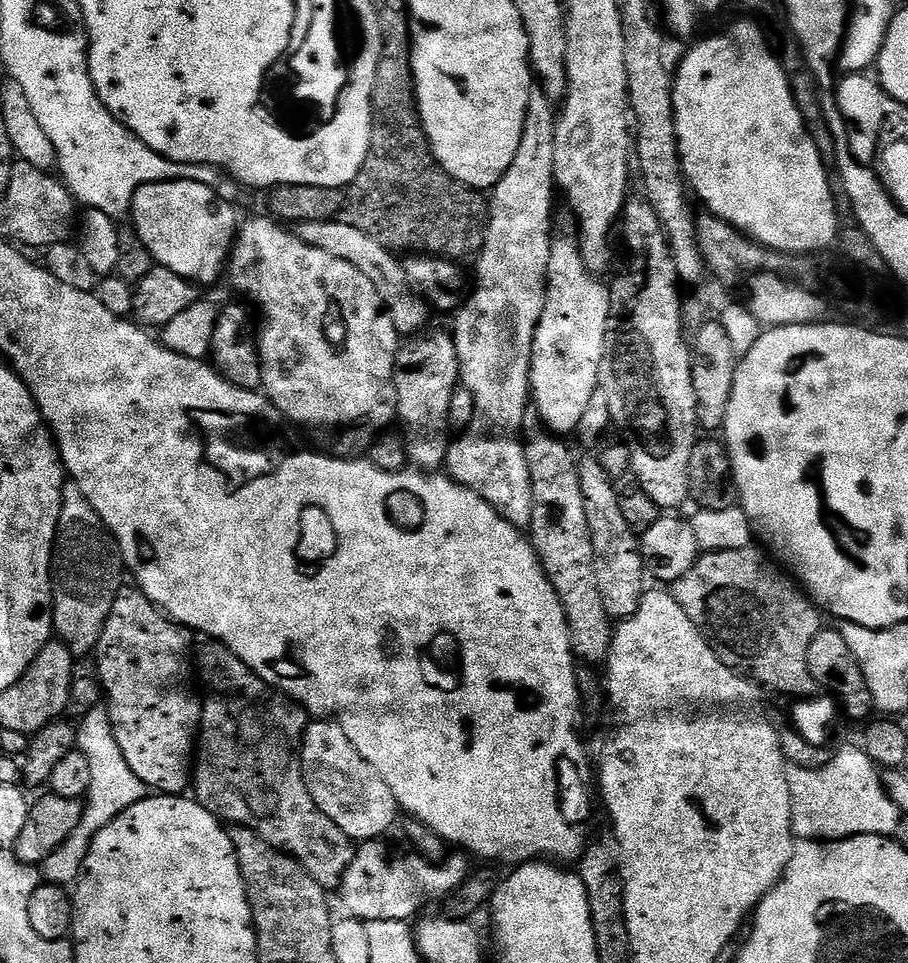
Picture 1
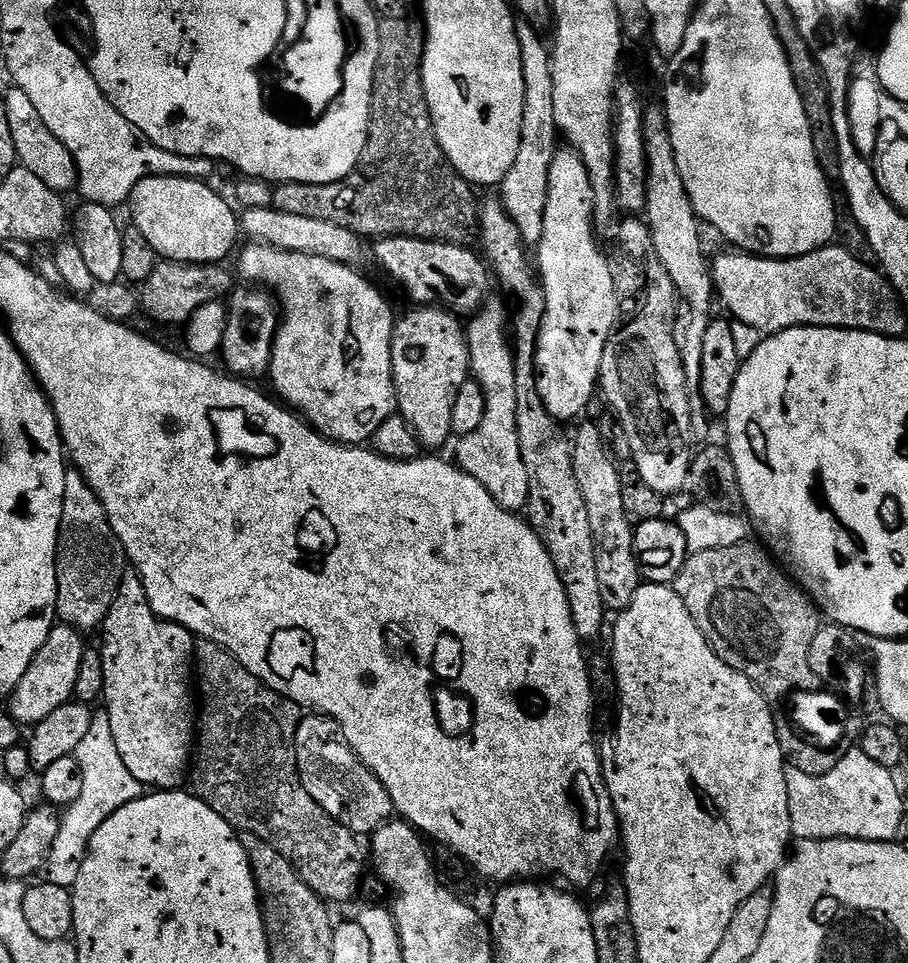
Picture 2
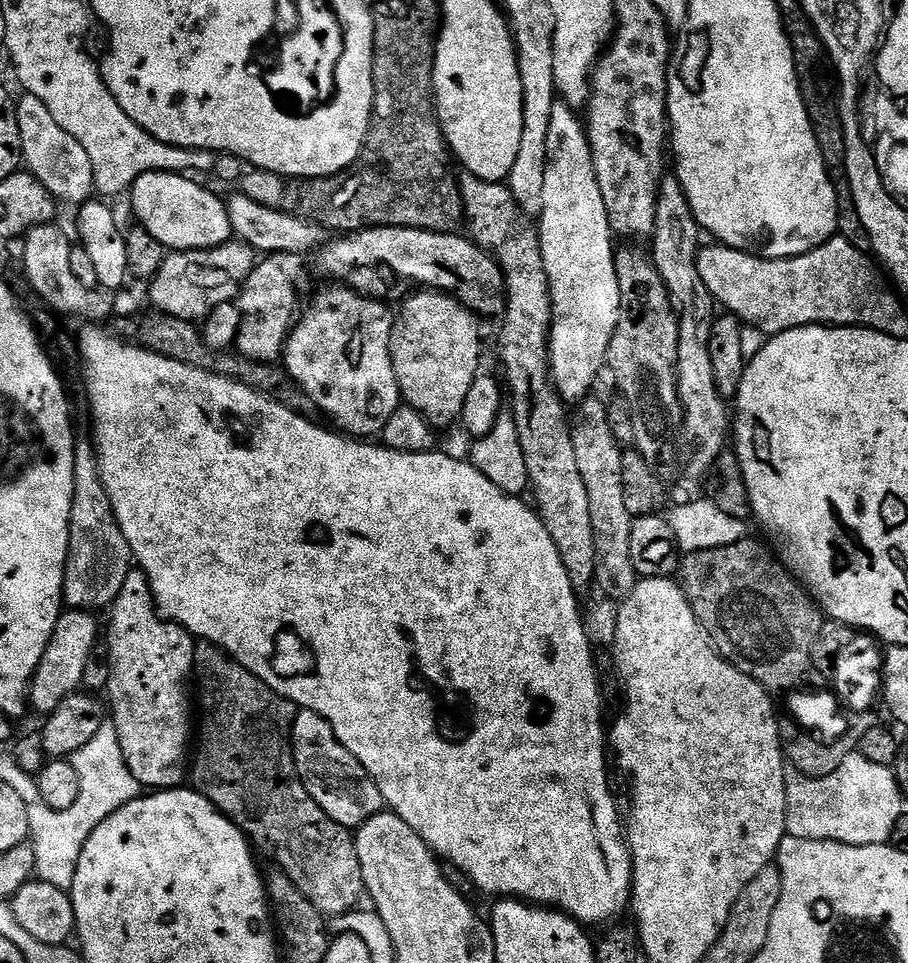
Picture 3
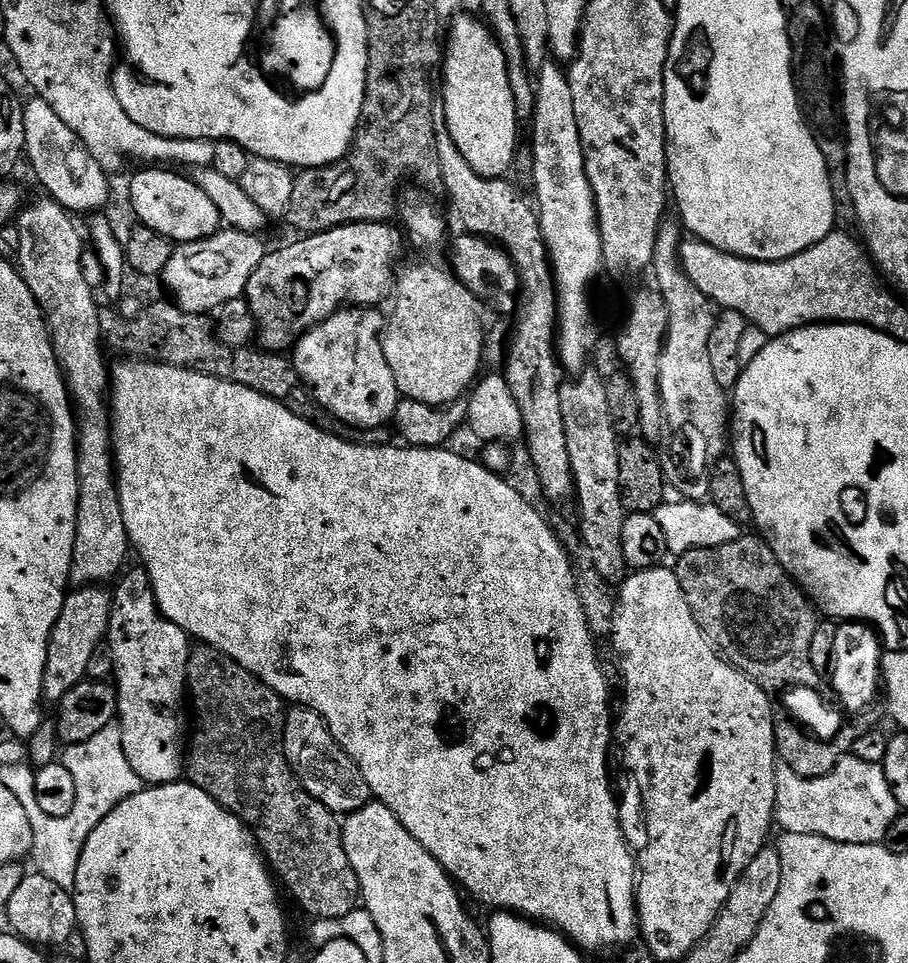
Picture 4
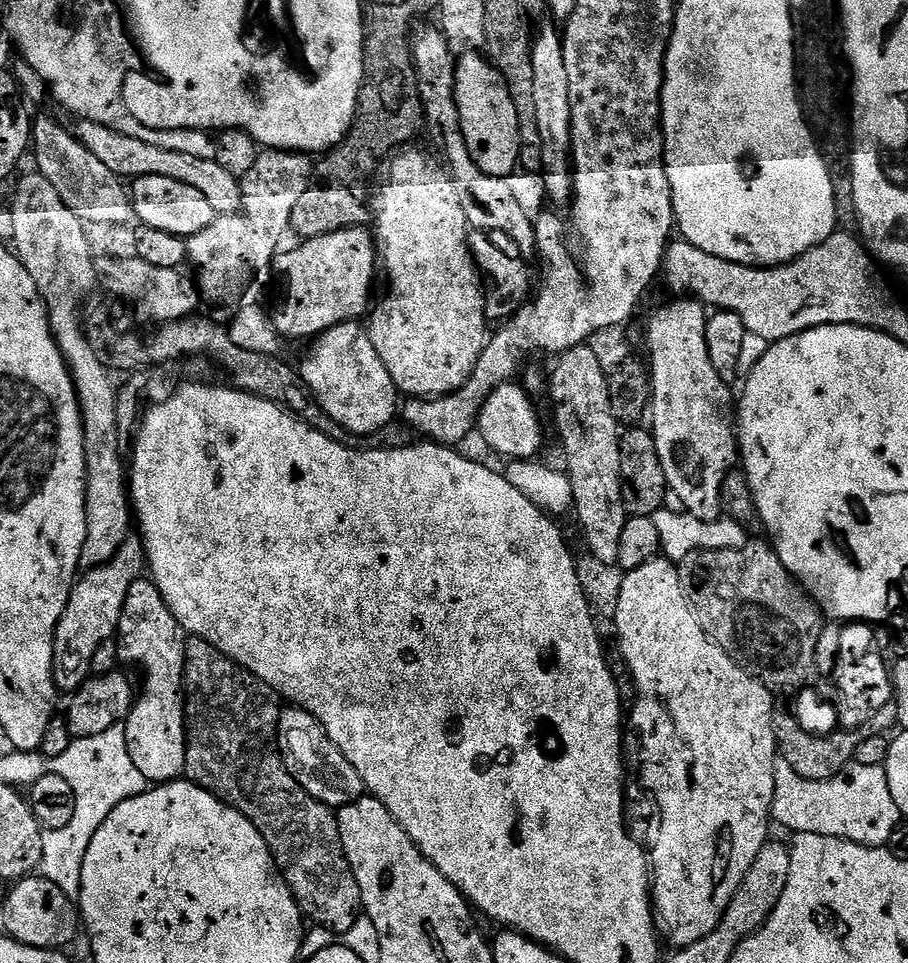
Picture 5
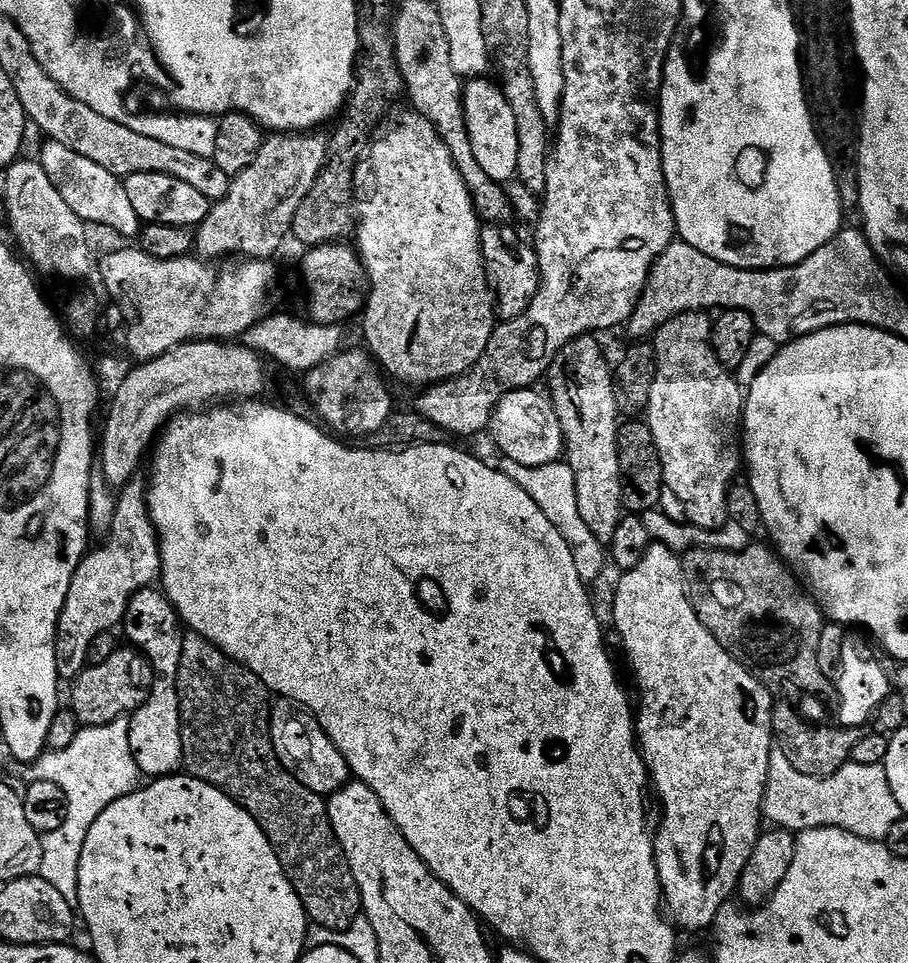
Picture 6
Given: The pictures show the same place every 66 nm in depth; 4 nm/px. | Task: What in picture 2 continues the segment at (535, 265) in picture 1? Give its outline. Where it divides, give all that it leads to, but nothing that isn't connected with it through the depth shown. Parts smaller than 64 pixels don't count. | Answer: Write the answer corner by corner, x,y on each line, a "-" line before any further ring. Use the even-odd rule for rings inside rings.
531,23
516,25
518,46
522,50
522,78
526,82
526,98
522,106
522,138
518,146
518,158
510,166
504,183
499,185
498,196
503,200
510,218
518,226
525,245
539,245
542,238
542,222
546,214
546,190
550,162
558,150
558,129
554,122
554,78
552,77
552,49
-
492,298
481,304
469,319
473,320
467,321
466,324
468,353
472,363
470,372
482,386
486,398
486,410
482,414
482,422
479,423
478,430
459,437
460,445
456,448
454,460
462,471
478,478
478,482
482,482
482,486
486,486
486,490
490,490
494,502
498,502
498,506
502,506
504,511
519,513
528,507
528,475
526,474
526,462
522,462
522,446
518,438
518,406
514,391
514,354
509,336
510,312
505,301
500,300

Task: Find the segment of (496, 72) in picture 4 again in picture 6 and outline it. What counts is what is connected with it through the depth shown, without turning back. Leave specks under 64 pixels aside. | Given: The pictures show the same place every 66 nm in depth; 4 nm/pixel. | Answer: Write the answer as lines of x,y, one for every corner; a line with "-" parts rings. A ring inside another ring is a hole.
472,78
464,85
464,117
466,130
470,134
470,146
474,146
474,158
478,158
478,166
490,174
497,182
513,179
518,170
518,126
514,123
514,114
510,110
510,102
502,94
499,83
488,78

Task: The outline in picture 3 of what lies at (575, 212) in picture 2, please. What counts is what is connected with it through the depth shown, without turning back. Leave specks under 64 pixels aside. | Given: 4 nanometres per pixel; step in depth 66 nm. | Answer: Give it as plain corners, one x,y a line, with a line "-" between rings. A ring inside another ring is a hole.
563,102
554,104
550,110
550,124
546,130
546,178
542,185
542,210
538,217
538,227
540,229
540,245
542,246
542,262
546,262
546,274
550,282
550,290
552,291
552,336
548,340
548,357
552,363
552,380
556,384
558,394
565,402
579,402
589,395
588,392
596,384
596,375
599,374
600,368
605,367
608,358
608,347
610,346
610,338
614,334
614,330
618,326
618,318
620,317
620,303
622,302
622,294
618,286
618,274
616,273
616,253
617,249
612,248
612,240
614,241
614,233
612,231
612,223
608,217
606,210
606,202
602,198
602,190
598,182
598,174
594,170
594,162
592,161
592,147
588,141
588,133
586,124
583,119
580,120
575,111
569,108

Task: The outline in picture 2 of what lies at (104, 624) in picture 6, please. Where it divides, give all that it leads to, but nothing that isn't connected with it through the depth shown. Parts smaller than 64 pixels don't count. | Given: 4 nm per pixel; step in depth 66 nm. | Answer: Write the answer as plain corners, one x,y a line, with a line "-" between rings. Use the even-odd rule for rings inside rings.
63,622
57,623
50,630
42,650
34,654
26,674
22,674
22,682
7,697
6,711
20,726
34,726
42,722
42,718
54,714
58,706
69,703
75,697
78,682
78,665
82,662
82,654
86,647
85,637
79,628

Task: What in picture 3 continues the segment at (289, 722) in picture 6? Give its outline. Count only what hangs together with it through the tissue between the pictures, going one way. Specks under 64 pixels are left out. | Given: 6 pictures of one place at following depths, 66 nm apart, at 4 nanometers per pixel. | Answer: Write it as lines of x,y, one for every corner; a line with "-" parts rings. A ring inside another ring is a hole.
297,711
292,723
292,757
310,798
314,798
325,814
344,828
355,830
385,811
382,790
378,790
374,778
366,774
362,762
358,762
342,742
338,742
326,718
313,712

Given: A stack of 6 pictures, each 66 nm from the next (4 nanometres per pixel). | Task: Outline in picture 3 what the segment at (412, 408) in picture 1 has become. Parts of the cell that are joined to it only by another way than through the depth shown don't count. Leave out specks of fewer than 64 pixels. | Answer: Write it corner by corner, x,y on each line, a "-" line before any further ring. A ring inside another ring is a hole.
420,290
417,296
412,296
404,305
401,306
400,312
395,313
392,321
392,337
390,338
390,358
394,366
394,374
398,378
398,386
400,387
400,395
403,403
410,405
414,410
418,410
418,414
422,414
422,418
426,418
426,422
431,424
437,430
448,428
453,423
459,421
462,414
462,406
466,406
466,393
470,391
470,386
474,386
474,378
481,375
480,368
480,324
475,312
471,312
465,304
460,304
454,297
446,292
437,292
435,290

